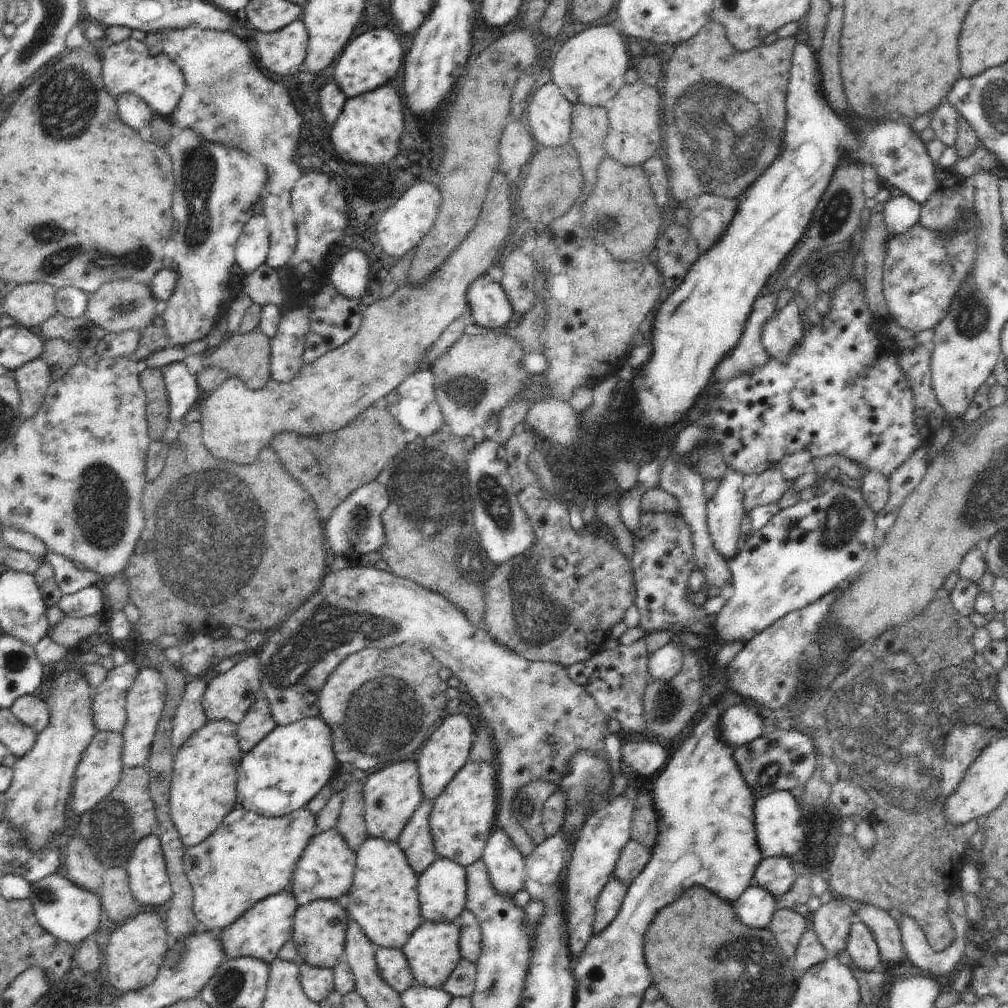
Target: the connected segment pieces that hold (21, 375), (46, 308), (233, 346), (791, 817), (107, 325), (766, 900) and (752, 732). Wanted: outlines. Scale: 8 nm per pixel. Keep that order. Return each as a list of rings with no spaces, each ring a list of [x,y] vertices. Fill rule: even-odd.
[[[40,356],[27,362],[14,372],[17,389],[21,398],[20,418],[28,420],[37,413],[44,400],[48,385],[51,383],[51,372],[47,362]]]
[[[40,282],[12,286],[4,301],[5,313],[14,318],[18,326],[37,331],[57,313],[55,291],[52,285]]]
[[[256,328],[243,335],[234,334],[219,348],[211,350],[202,358],[202,368],[218,367],[225,370],[229,377],[238,377],[253,391],[266,386],[271,379],[270,370],[271,338],[260,329]]]
[[[774,791],[759,798],[755,802],[754,816],[757,843],[764,860],[770,857],[790,858],[802,849],[804,839],[803,830],[799,823],[801,817],[799,800],[790,791]]]
[[[118,279],[104,283],[94,292],[84,316],[110,333],[122,334],[132,329],[144,332],[156,318],[158,302],[149,284],[139,283],[134,279]]]
[[[748,887],[732,903],[736,916],[751,929],[766,929],[778,908],[773,894],[760,887]]]
[[[740,704],[721,716],[719,737],[727,745],[739,747],[760,737],[762,726],[768,721],[769,719],[760,717],[754,708]]]

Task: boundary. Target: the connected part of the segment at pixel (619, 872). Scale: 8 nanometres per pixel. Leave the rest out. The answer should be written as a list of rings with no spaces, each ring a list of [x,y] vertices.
[[[635,840],[628,841],[615,866],[614,876],[627,887],[638,876],[652,858],[651,850]]]

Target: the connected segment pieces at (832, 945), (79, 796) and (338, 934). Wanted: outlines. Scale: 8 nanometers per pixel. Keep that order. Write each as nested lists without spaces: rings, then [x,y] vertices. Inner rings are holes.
[[[836,896],[814,913],[812,928],[820,944],[826,949],[828,959],[846,953],[845,948],[853,925],[850,922],[852,914],[854,912],[846,900]]]
[[[98,731],[90,746],[86,748],[76,769],[73,790],[70,796],[69,812],[84,814],[87,810],[93,809],[101,800],[104,800],[118,786],[123,771],[121,754],[123,751],[122,733],[112,731]]]
[[[317,900],[299,906],[293,916],[294,924],[291,936],[299,963],[306,963],[319,969],[333,969],[344,958],[348,918],[342,901]]]

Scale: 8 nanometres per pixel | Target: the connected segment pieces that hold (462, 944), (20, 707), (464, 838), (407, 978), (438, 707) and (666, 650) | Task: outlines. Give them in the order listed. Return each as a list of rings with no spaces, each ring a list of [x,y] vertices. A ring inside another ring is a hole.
[[[464,909],[454,922],[460,927],[459,951],[462,959],[476,964],[481,955],[481,926],[474,913]]]
[[[32,695],[20,697],[9,709],[18,720],[30,725],[36,734],[40,734],[48,726],[50,720],[48,702],[38,697]]]
[[[467,762],[454,775],[442,794],[433,800],[429,819],[438,857],[453,860],[465,867],[482,859],[486,843],[496,828],[498,797],[496,765]]]
[[[378,947],[375,959],[380,976],[396,992],[402,994],[415,984],[410,965],[402,949]]]
[[[404,643],[400,646],[380,651],[368,647],[352,653],[347,656],[338,666],[332,671],[332,674],[326,679],[322,690],[319,692],[319,714],[328,726],[332,727],[332,736],[334,741],[334,754],[338,763],[353,764],[360,770],[368,770],[369,768],[376,768],[376,766],[382,766],[390,763],[397,763],[406,759],[412,758],[410,754],[420,748],[420,744],[428,739],[428,730],[432,728],[432,724],[437,721],[441,721],[445,716],[446,702],[446,690],[448,690],[448,683],[444,679],[440,678],[439,672],[444,668],[440,661],[436,660],[432,654],[424,652],[420,647],[413,646],[411,643]]]
[[[672,640],[662,643],[656,652],[649,656],[648,676],[650,682],[670,682],[680,670],[684,662],[682,650]]]

